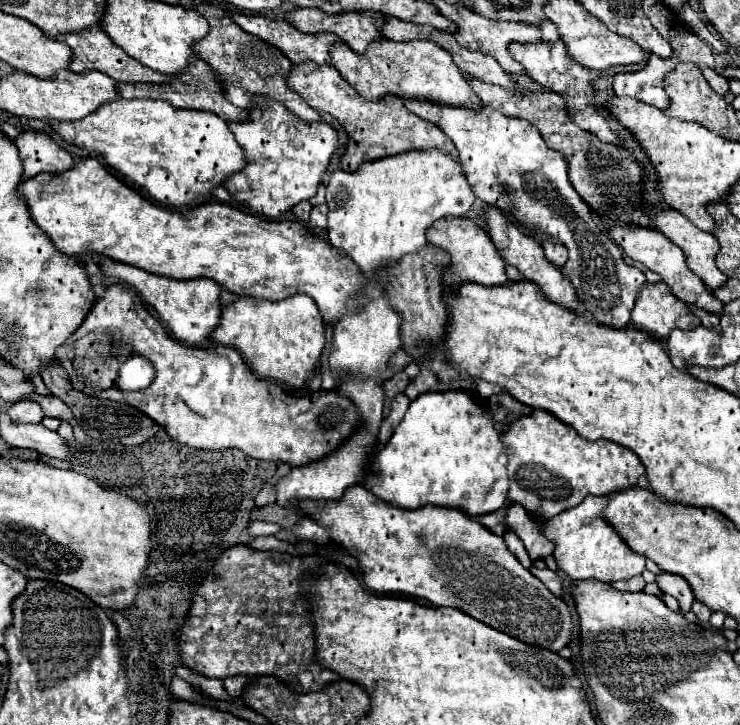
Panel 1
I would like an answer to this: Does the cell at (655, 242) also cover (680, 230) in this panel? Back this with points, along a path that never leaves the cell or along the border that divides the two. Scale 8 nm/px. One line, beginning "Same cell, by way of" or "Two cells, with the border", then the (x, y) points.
Two cells, with the border (655, 229), (666, 235), (667, 239), (670, 239), (684, 251), (688, 268), (700, 277), (700, 280), (704, 282), (707, 289), (713, 291)

